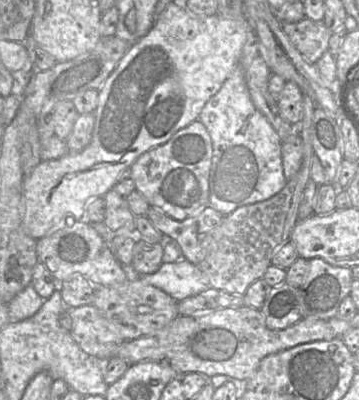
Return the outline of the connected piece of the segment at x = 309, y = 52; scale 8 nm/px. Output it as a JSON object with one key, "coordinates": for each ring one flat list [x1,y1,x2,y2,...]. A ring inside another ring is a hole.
{"coordinates":[[306,16,293,23,282,23,282,30,302,56,315,64,328,50,332,32,324,21,313,21]]}

